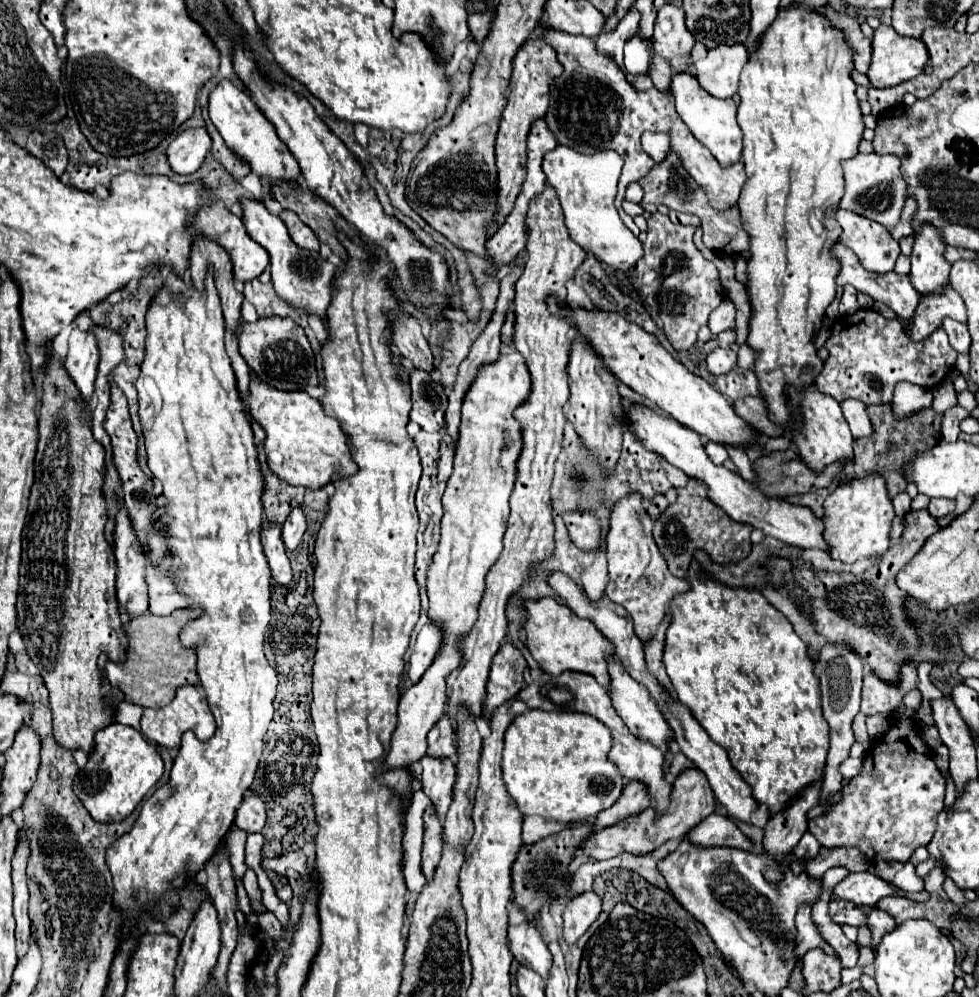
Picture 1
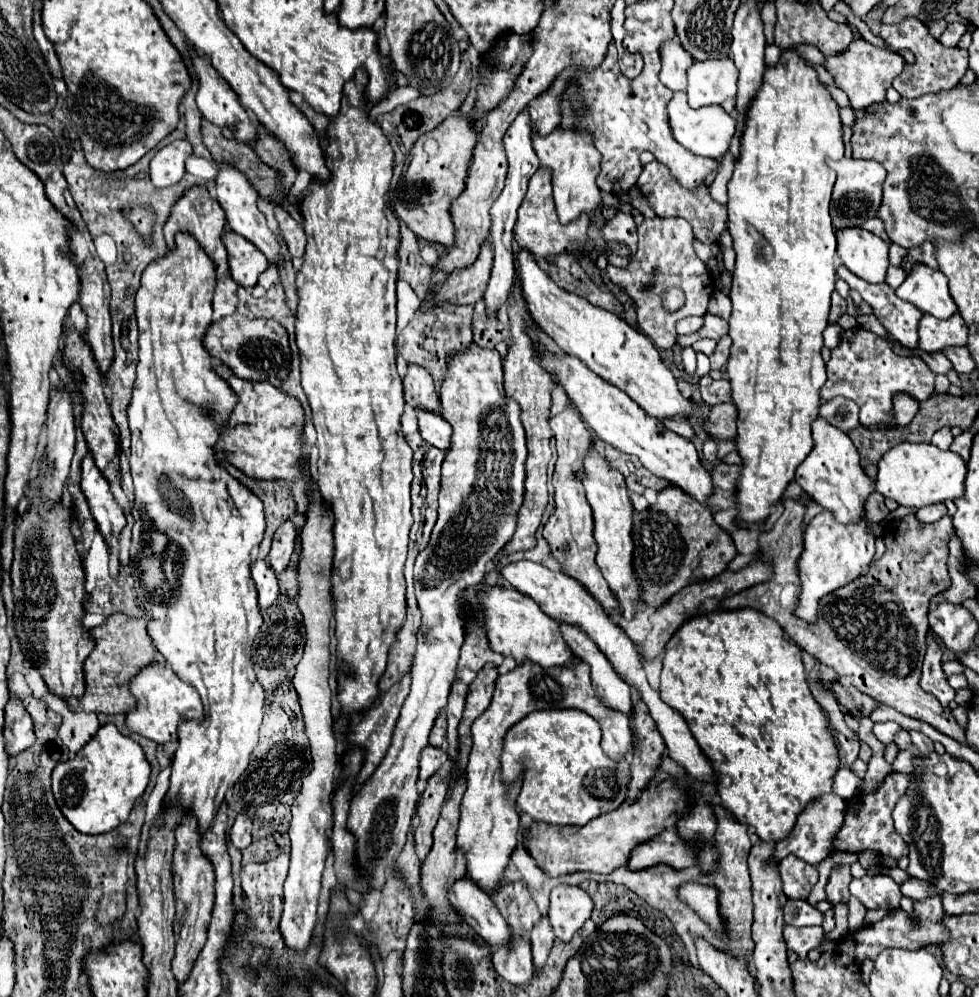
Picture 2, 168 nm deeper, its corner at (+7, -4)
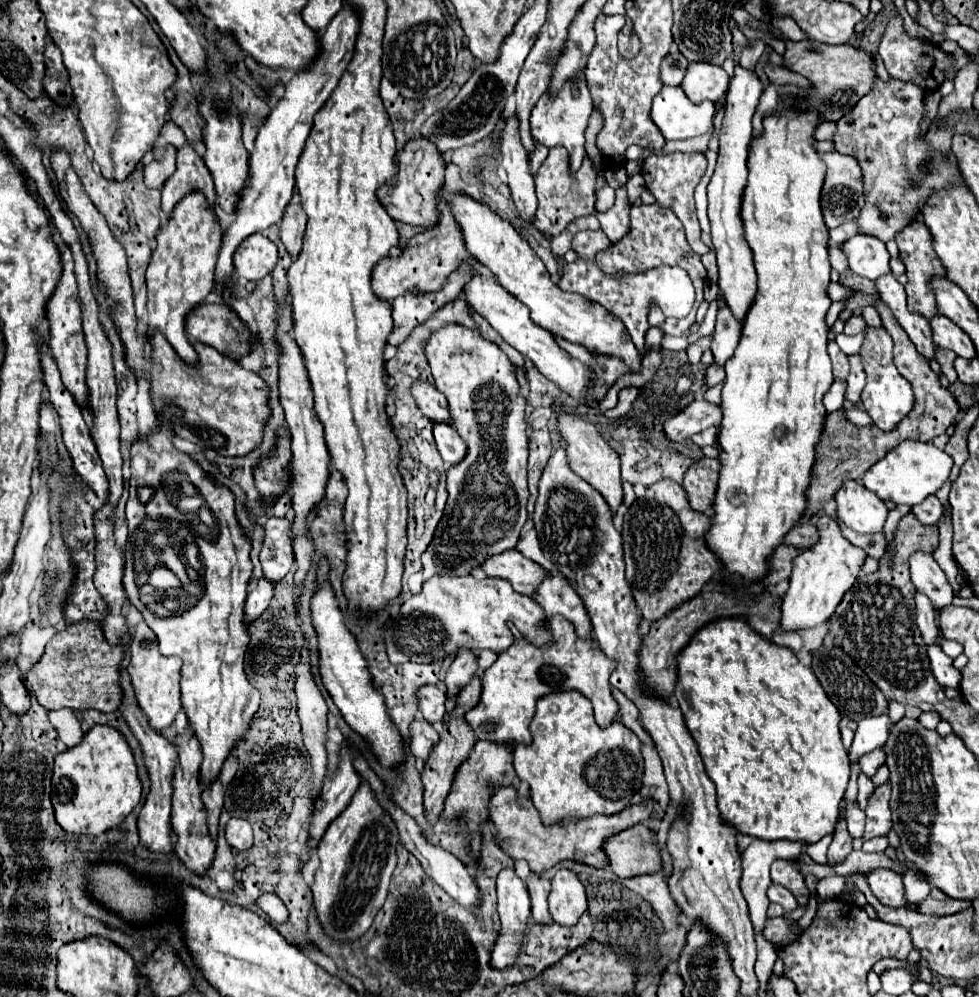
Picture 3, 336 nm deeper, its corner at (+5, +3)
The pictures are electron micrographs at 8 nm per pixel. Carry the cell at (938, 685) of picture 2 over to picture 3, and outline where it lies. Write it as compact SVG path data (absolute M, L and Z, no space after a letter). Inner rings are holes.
M917 593L915 603L917 603L917 625L923 633L923 641L927 645L935 645L939 639L939 627L935 623L935 609L923 593Z

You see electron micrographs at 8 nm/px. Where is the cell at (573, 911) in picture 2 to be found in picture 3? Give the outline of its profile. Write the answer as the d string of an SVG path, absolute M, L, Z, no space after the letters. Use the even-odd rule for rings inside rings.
M559 869L551 879L549 911L563 927L573 927L587 911L587 893L579 877L569 869Z

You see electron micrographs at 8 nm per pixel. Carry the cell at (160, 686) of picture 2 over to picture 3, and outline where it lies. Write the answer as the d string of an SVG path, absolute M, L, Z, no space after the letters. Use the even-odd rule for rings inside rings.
M141 623L137 627L135 637L131 639L129 677L131 677L131 685L135 691L137 705L141 707L145 717L149 719L149 725L155 731L163 731L163 729L171 727L171 723L175 721L175 715L181 709L181 703L179 703L179 697L181 697L181 693L179 693L181 659L161 655L157 649L157 635L153 635L153 631L145 623Z

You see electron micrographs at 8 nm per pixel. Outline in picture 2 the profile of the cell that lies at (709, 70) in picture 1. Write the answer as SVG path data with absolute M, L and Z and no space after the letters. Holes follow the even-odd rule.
M729 58L695 62L689 68L687 78L687 96L691 108L721 104L727 98L735 98L737 70Z

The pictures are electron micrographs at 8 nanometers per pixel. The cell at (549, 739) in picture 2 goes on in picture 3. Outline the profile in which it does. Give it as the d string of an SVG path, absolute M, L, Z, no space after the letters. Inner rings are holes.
M577 691L545 695L537 701L537 711L531 721L531 745L519 745L513 751L517 777L529 783L531 801L541 813L543 823L561 823L561 819L589 819L593 815L613 815L631 805L633 795L641 789L643 759L641 741L619 721L601 729L593 717L593 705Z

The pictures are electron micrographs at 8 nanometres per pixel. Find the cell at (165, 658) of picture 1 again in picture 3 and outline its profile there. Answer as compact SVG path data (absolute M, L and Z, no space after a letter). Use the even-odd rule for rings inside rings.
M83 619L73 623L65 631L57 633L45 647L45 653L37 665L27 673L27 681L39 699L39 703L53 709L99 709L103 713L117 711L123 699L121 691L121 659L125 657L123 647L113 647L97 621Z

